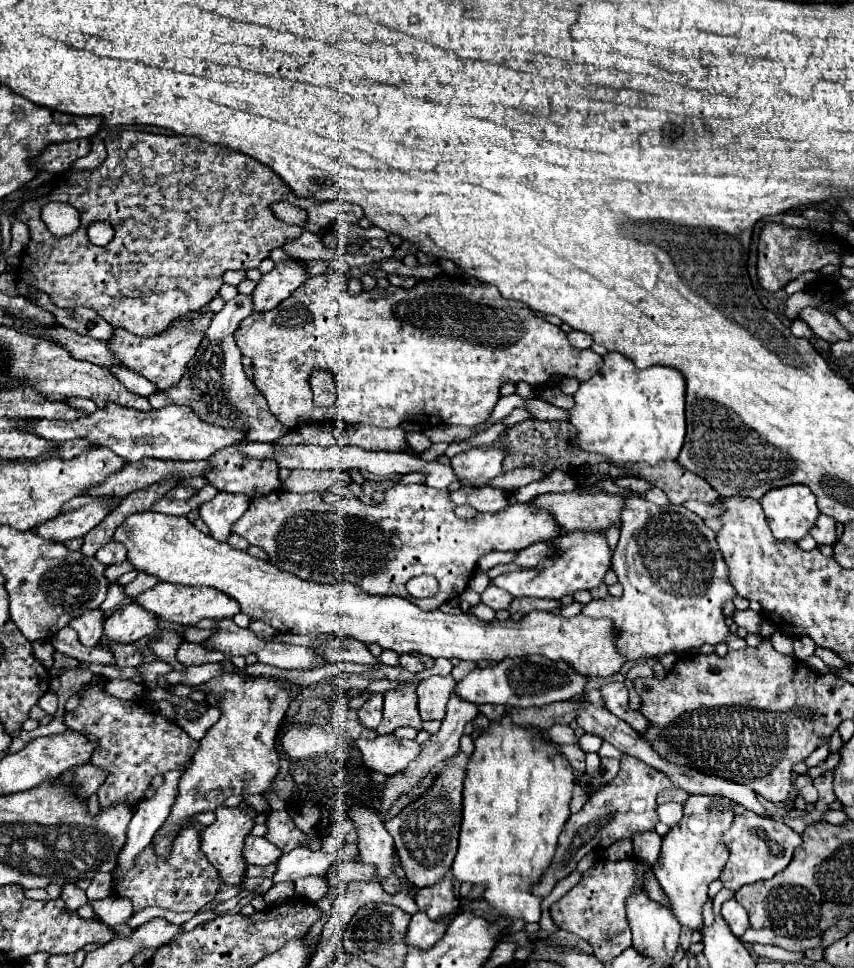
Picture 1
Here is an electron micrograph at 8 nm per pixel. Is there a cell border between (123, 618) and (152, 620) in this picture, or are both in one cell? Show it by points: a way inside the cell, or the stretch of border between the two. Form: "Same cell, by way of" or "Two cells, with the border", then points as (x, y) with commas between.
Same cell, by way of (139, 616)

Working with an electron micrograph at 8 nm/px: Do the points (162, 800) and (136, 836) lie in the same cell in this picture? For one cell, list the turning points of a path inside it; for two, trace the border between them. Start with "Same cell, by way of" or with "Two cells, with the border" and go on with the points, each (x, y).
Same cell, by way of (138, 843), (134, 837)

